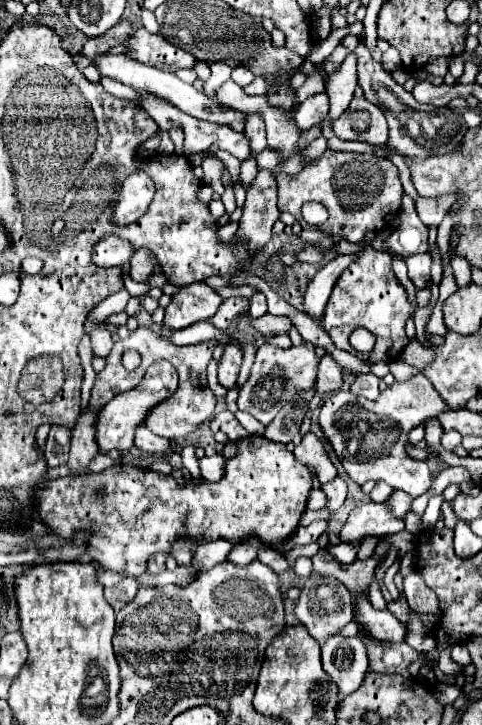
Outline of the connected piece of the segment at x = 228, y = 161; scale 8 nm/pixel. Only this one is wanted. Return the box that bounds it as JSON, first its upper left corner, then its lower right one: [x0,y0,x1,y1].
[203,151,241,187]

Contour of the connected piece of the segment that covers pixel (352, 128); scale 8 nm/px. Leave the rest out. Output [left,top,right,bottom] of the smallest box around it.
[333,97,387,145]

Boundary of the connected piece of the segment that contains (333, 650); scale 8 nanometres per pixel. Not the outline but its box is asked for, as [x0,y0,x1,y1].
[321,637,369,695]

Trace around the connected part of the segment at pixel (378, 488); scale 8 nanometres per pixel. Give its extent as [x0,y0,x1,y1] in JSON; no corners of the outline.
[371,481,393,503]

